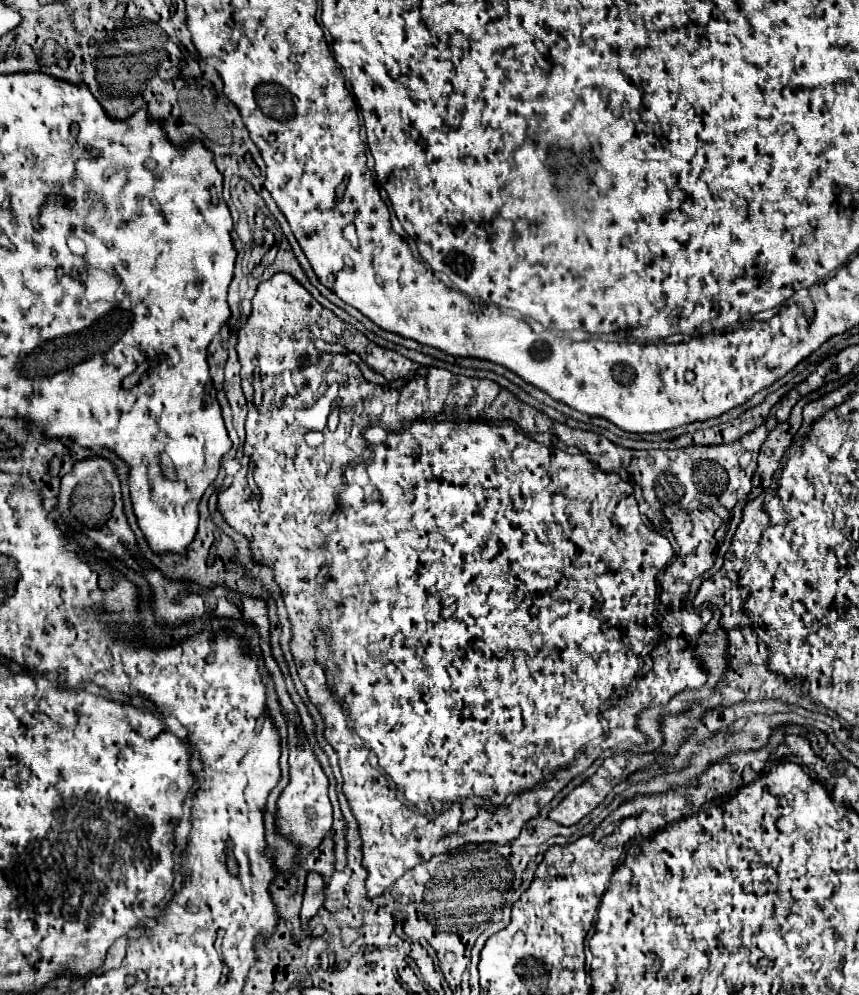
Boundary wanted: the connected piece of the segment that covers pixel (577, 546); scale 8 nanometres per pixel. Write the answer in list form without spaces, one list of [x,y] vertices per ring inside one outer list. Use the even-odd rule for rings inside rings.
[[[276,273],[272,279],[268,279],[268,281],[264,281],[264,283],[260,283],[260,285],[258,285],[258,291],[256,291],[256,295],[254,295],[254,299],[252,299],[252,315],[250,315],[248,323],[246,323],[246,325],[238,331],[238,345],[236,345],[238,359],[240,359],[240,365],[242,365],[242,371],[240,371],[240,375],[242,375],[242,389],[244,389],[244,395],[246,395],[246,399],[248,399],[246,443],[244,443],[244,457],[242,457],[240,465],[242,465],[242,467],[244,467],[244,465],[248,465],[250,469],[246,471],[246,473],[248,473],[248,479],[244,479],[244,491],[242,491],[242,489],[236,489],[236,491],[238,491],[238,493],[236,493],[236,491],[234,491],[234,487],[230,487],[230,489],[226,491],[226,495],[224,495],[224,493],[222,493],[222,495],[218,495],[218,511],[222,513],[224,521],[226,521],[226,523],[228,523],[234,531],[238,531],[240,535],[244,535],[244,537],[250,541],[252,559],[254,559],[258,565],[270,567],[270,569],[274,571],[274,579],[276,579],[276,583],[278,583],[278,587],[280,587],[280,593],[282,593],[282,599],[284,599],[284,605],[286,605],[286,611],[288,611],[288,619],[290,619],[290,623],[292,623],[292,641],[290,641],[290,647],[292,647],[294,663],[296,663],[298,675],[302,683],[304,683],[306,691],[308,691],[310,701],[312,701],[314,705],[318,703],[318,711],[322,713],[322,719],[324,719],[324,723],[326,723],[326,727],[324,727],[324,737],[326,737],[326,741],[334,747],[334,751],[338,753],[338,763],[340,763],[340,771],[342,771],[342,777],[344,777],[342,791],[344,791],[344,795],[346,795],[346,799],[348,799],[348,803],[350,803],[352,815],[356,817],[356,821],[358,821],[358,829],[360,829],[362,853],[364,853],[362,865],[364,865],[364,869],[366,869],[366,873],[368,873],[368,877],[366,877],[366,889],[368,889],[368,895],[376,897],[376,895],[382,895],[382,893],[384,893],[384,891],[386,891],[386,889],[388,889],[394,881],[398,881],[398,879],[402,877],[402,873],[404,873],[404,871],[408,871],[408,869],[412,869],[412,867],[416,867],[416,865],[420,865],[420,863],[424,863],[424,861],[432,859],[432,857],[434,857],[434,855],[438,855],[438,853],[448,853],[448,851],[456,849],[458,845],[466,845],[466,843],[508,843],[510,839],[518,837],[518,835],[520,835],[520,829],[528,823],[528,819],[536,817],[536,815],[538,815],[538,811],[540,811],[540,807],[542,807],[542,805],[546,805],[546,803],[548,803],[548,801],[556,795],[556,791],[558,791],[556,787],[552,787],[554,791],[536,791],[536,789],[530,789],[530,787],[534,787],[534,785],[536,785],[538,781],[542,781],[542,779],[548,779],[548,777],[556,775],[562,767],[568,767],[568,763],[572,763],[572,761],[576,759],[578,751],[582,751],[588,743],[592,743],[592,741],[596,741],[596,739],[604,737],[604,729],[602,729],[602,725],[600,725],[602,705],[606,705],[606,703],[610,701],[610,697],[612,697],[616,691],[620,691],[620,689],[628,689],[628,687],[630,687],[630,685],[638,679],[638,675],[640,675],[640,673],[642,673],[642,669],[644,669],[642,651],[644,651],[648,645],[654,645],[654,643],[658,643],[658,641],[660,641],[660,627],[658,627],[658,619],[656,619],[656,613],[654,613],[654,609],[656,609],[656,605],[654,605],[654,603],[656,603],[656,597],[658,597],[658,581],[656,581],[656,577],[658,577],[658,573],[660,573],[660,571],[668,565],[668,561],[674,557],[674,549],[672,549],[670,541],[668,541],[664,535],[656,533],[654,529],[650,529],[650,527],[642,521],[642,517],[640,517],[640,513],[638,513],[638,501],[636,501],[636,497],[634,497],[634,487],[632,487],[632,483],[630,483],[630,481],[624,481],[618,473],[604,473],[604,471],[618,471],[618,469],[626,469],[626,471],[630,471],[630,473],[634,475],[636,483],[640,483],[640,485],[642,485],[642,489],[646,489],[646,503],[648,503],[648,507],[650,507],[650,509],[648,509],[648,519],[650,519],[650,523],[652,523],[652,525],[660,525],[660,521],[662,521],[668,529],[672,529],[674,539],[676,539],[676,543],[678,543],[678,555],[676,555],[674,563],[666,567],[664,575],[660,575],[660,589],[662,589],[662,591],[674,591],[674,595],[688,595],[690,583],[714,565],[714,557],[716,557],[716,539],[714,539],[714,533],[716,533],[716,529],[722,525],[722,519],[720,519],[720,515],[716,513],[716,507],[722,507],[722,505],[734,507],[734,503],[736,503],[738,499],[744,499],[744,497],[750,493],[750,489],[752,489],[750,479],[752,479],[752,475],[754,475],[754,471],[756,471],[758,447],[748,447],[748,451],[744,451],[744,447],[740,447],[740,441],[734,441],[734,443],[722,443],[722,445],[696,445],[696,447],[684,447],[684,449],[672,449],[672,451],[670,451],[670,449],[668,449],[668,451],[662,449],[627,449],[619,445],[614,445],[612,441],[608,441],[606,437],[602,437],[602,435],[598,435],[598,433],[590,433],[590,431],[582,431],[582,429],[570,429],[570,427],[566,427],[566,425],[562,425],[562,423],[558,423],[558,421],[552,421],[546,413],[542,413],[542,411],[538,411],[538,409],[534,409],[534,407],[530,407],[530,405],[522,403],[522,401],[520,401],[518,397],[514,397],[510,391],[506,391],[506,389],[500,389],[500,391],[498,391],[498,383],[494,383],[494,381],[490,381],[490,379],[474,379],[474,377],[464,377],[464,375],[452,375],[450,371],[446,371],[446,369],[438,369],[438,367],[424,367],[424,365],[420,365],[420,363],[414,363],[414,361],[410,361],[410,359],[402,357],[402,355],[400,355],[400,353],[396,353],[396,351],[382,349],[382,347],[378,347],[376,343],[372,343],[372,341],[368,341],[366,337],[360,337],[360,335],[362,335],[362,333],[358,333],[352,325],[342,323],[338,317],[334,317],[334,315],[332,315],[332,311],[330,311],[330,309],[322,307],[322,305],[320,305],[320,303],[318,303],[318,301],[316,301],[316,299],[314,299],[314,297],[312,297],[312,295],[310,295],[310,293],[308,293],[302,285],[300,285],[300,283],[292,277],[292,275],[288,275],[288,273]],[[316,339],[322,339],[322,341],[326,341],[326,343],[342,343],[348,351],[358,353],[358,355],[362,357],[362,361],[366,361],[366,363],[370,365],[370,369],[372,369],[372,371],[380,373],[380,375],[382,375],[384,379],[388,379],[390,383],[400,379],[400,381],[402,381],[402,383],[400,383],[400,407],[408,407],[408,419],[424,419],[424,421],[414,421],[410,427],[406,427],[406,429],[402,429],[402,431],[386,431],[386,429],[382,429],[382,427],[378,427],[378,425],[372,425],[372,427],[368,427],[368,429],[364,431],[364,415],[362,415],[362,425],[360,425],[360,417],[344,413],[344,403],[348,403],[350,393],[358,397],[358,393],[360,393],[359,385],[364,381],[364,378],[357,364],[352,362],[346,354],[335,354],[330,361],[328,369],[325,371],[325,381],[328,386],[335,382],[339,384],[338,396],[333,401],[332,405],[333,408],[336,404],[339,404],[341,409],[338,429],[336,429],[334,433],[326,429],[326,439],[324,439],[323,433],[320,431],[308,431],[304,435],[304,431],[302,431],[302,429],[296,425],[296,421],[294,421],[294,409],[304,407],[304,399],[300,399],[300,397],[290,399],[290,397],[286,395],[286,391],[284,391],[284,387],[282,387],[282,373],[284,373],[286,369],[290,369],[290,371],[294,371],[294,373],[298,375],[298,371],[302,371],[302,369],[304,369],[304,367],[308,367],[310,363],[314,363],[314,361],[318,363],[318,357],[320,357],[322,353],[314,349],[314,341],[316,341]],[[446,413],[448,413],[448,415],[458,414],[462,417],[462,419],[484,419],[484,421],[504,421],[504,419],[508,419],[508,421],[514,421],[520,429],[524,429],[524,431],[528,431],[528,433],[542,433],[542,431],[550,431],[552,435],[556,435],[556,437],[558,437],[560,441],[564,441],[566,445],[574,445],[574,447],[578,447],[580,451],[588,453],[588,457],[590,457],[594,463],[598,463],[598,467],[600,467],[602,471],[600,471],[600,469],[598,469],[598,467],[596,467],[596,465],[594,465],[594,463],[592,463],[586,455],[570,455],[570,453],[564,453],[564,451],[556,451],[554,447],[546,447],[546,445],[542,445],[542,443],[536,443],[536,441],[528,439],[524,433],[520,433],[518,429],[514,429],[512,425],[490,425],[490,423],[482,423],[482,421],[434,421],[434,419],[430,419],[430,417],[436,417],[436,415],[446,415]],[[362,431],[364,431],[364,437],[366,437],[366,441],[368,441],[368,445],[370,445],[370,449],[372,449],[372,457],[370,457],[370,459],[368,459],[368,453],[366,453],[366,449],[364,449],[364,437],[362,437]],[[316,595],[322,595],[322,601],[324,601],[324,605],[326,605],[326,607],[328,607],[328,611],[330,611],[330,625],[328,625],[328,631],[326,631],[326,645],[330,647],[330,659],[334,661],[332,677],[334,677],[336,694],[334,693],[332,687],[326,683],[324,671],[318,667],[316,657],[314,657],[314,651],[316,651],[316,649],[314,649],[314,645],[312,645],[312,643],[314,643],[314,637],[316,637],[316,623],[320,621],[320,607],[318,607],[318,603],[316,603]],[[339,699],[342,703],[344,703],[344,705],[346,705],[348,715],[350,715],[350,719],[354,721],[354,730],[348,726],[348,722]],[[356,735],[358,735],[360,739],[364,739],[364,743],[370,747],[370,751],[378,757],[378,765],[380,765],[380,769],[382,769],[382,771],[384,771],[384,773],[386,773],[386,775],[388,775],[388,777],[396,783],[396,787],[404,793],[404,799],[406,799],[408,803],[412,803],[418,811],[416,811],[416,809],[410,809],[410,805],[408,805],[408,803],[398,801],[398,799],[396,799],[396,795],[394,795],[394,789],[390,789],[390,787],[388,787],[386,777],[384,777],[378,769],[374,769],[374,767],[370,767],[370,765],[368,765],[368,761],[366,761],[366,757],[368,757],[368,749],[366,749],[366,747],[360,747],[360,745],[356,743]],[[524,789],[530,789],[530,791],[528,791],[528,793],[518,795],[518,797],[512,801],[512,811],[498,809],[496,813],[488,813],[488,811],[484,811],[484,809],[478,809],[476,817],[474,817],[472,821],[466,821],[466,823],[464,823],[464,821],[460,821],[460,819],[452,819],[452,817],[450,817],[450,819],[446,819],[446,817],[438,819],[438,817],[436,817],[436,821],[434,821],[434,819],[430,819],[430,817],[426,817],[426,815],[436,815],[436,813],[440,813],[440,811],[442,811],[442,807],[444,807],[446,803],[452,803],[452,801],[462,801],[462,799],[468,799],[468,797],[482,797],[482,799],[490,801],[490,805],[492,805],[492,807],[496,807],[496,805],[500,805],[500,803],[502,803],[502,801],[504,801],[510,793],[518,793],[518,791],[524,791]]]

